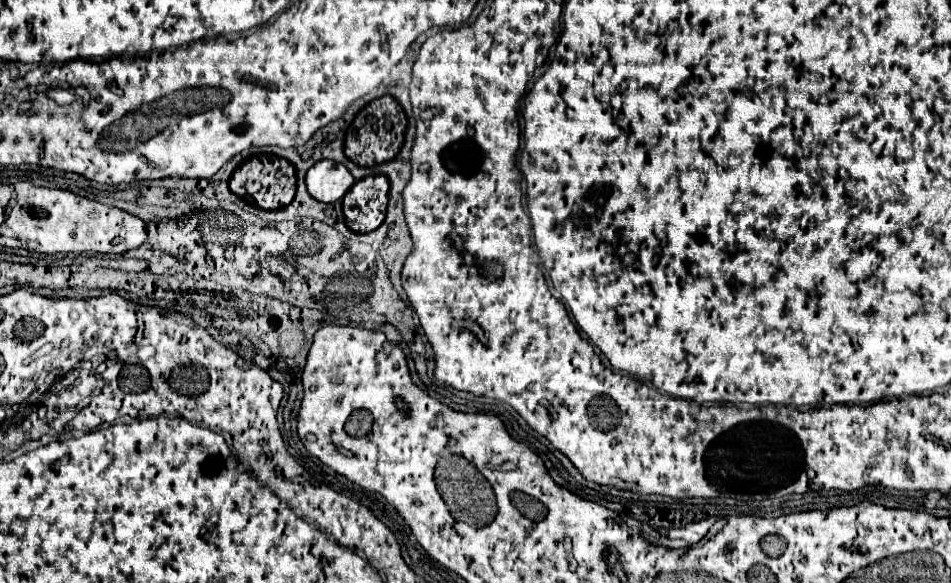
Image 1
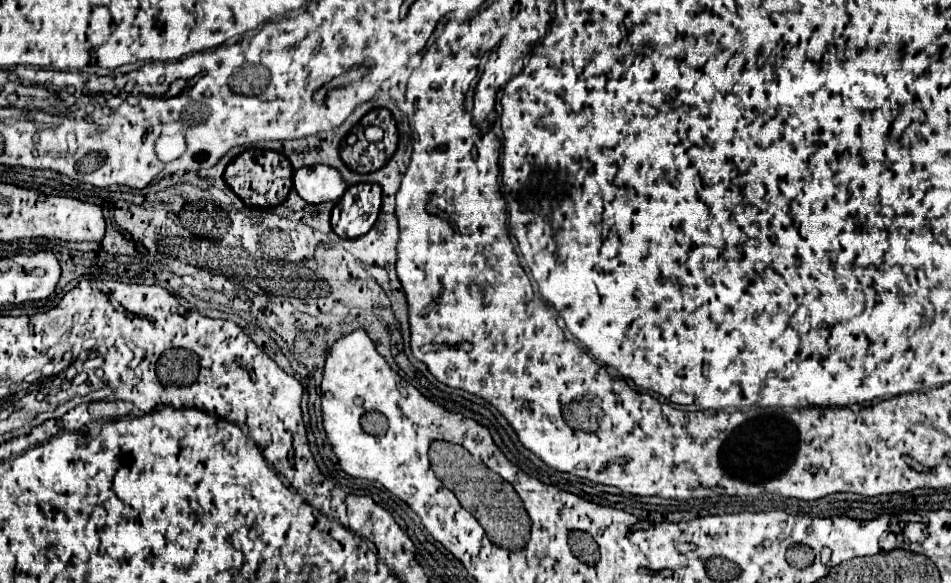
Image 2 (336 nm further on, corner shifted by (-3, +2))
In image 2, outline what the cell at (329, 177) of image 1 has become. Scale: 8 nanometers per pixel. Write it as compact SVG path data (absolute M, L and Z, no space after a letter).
M316 164L294 172L294 190L308 204L334 202L346 192L346 188L348 184L340 172L326 164Z

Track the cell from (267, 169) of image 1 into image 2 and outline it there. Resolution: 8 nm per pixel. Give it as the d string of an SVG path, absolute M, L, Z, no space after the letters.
M246 150L236 156L226 172L224 180L234 190L234 194L250 208L274 208L286 200L292 190L292 164L282 152L274 150Z

